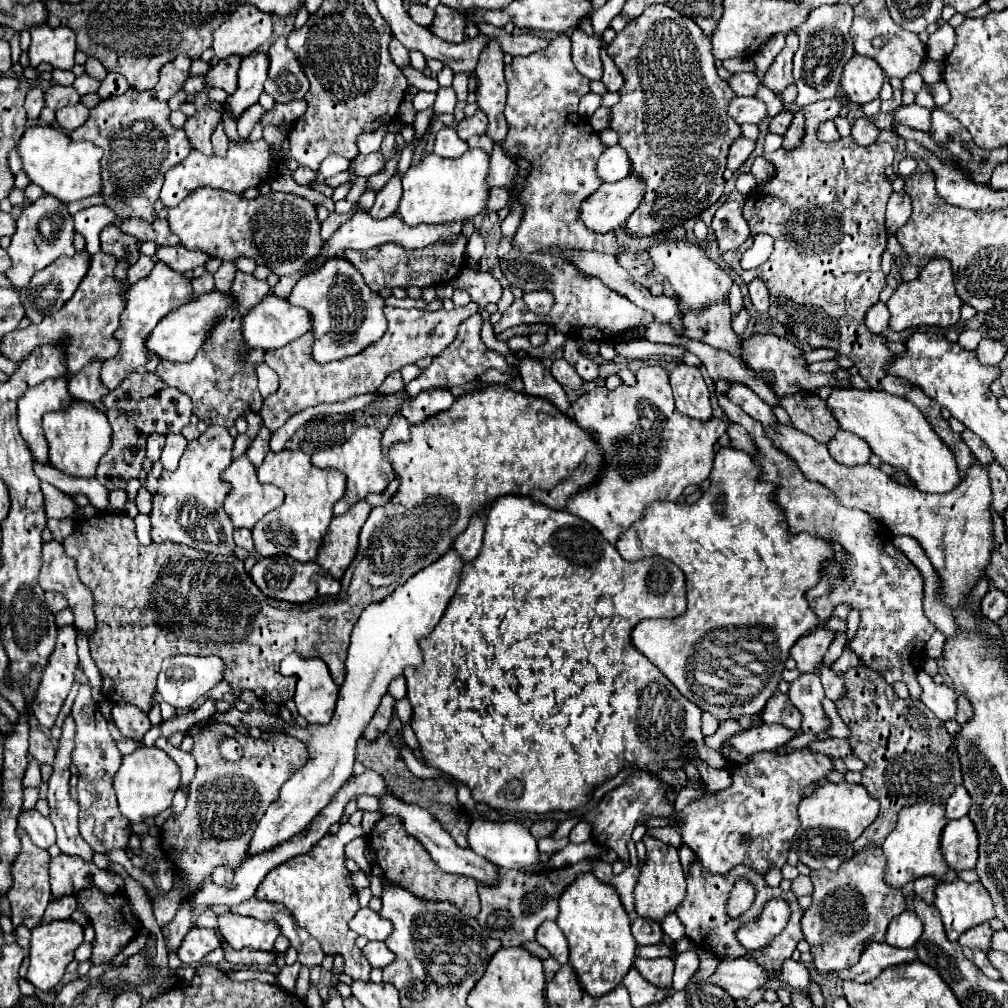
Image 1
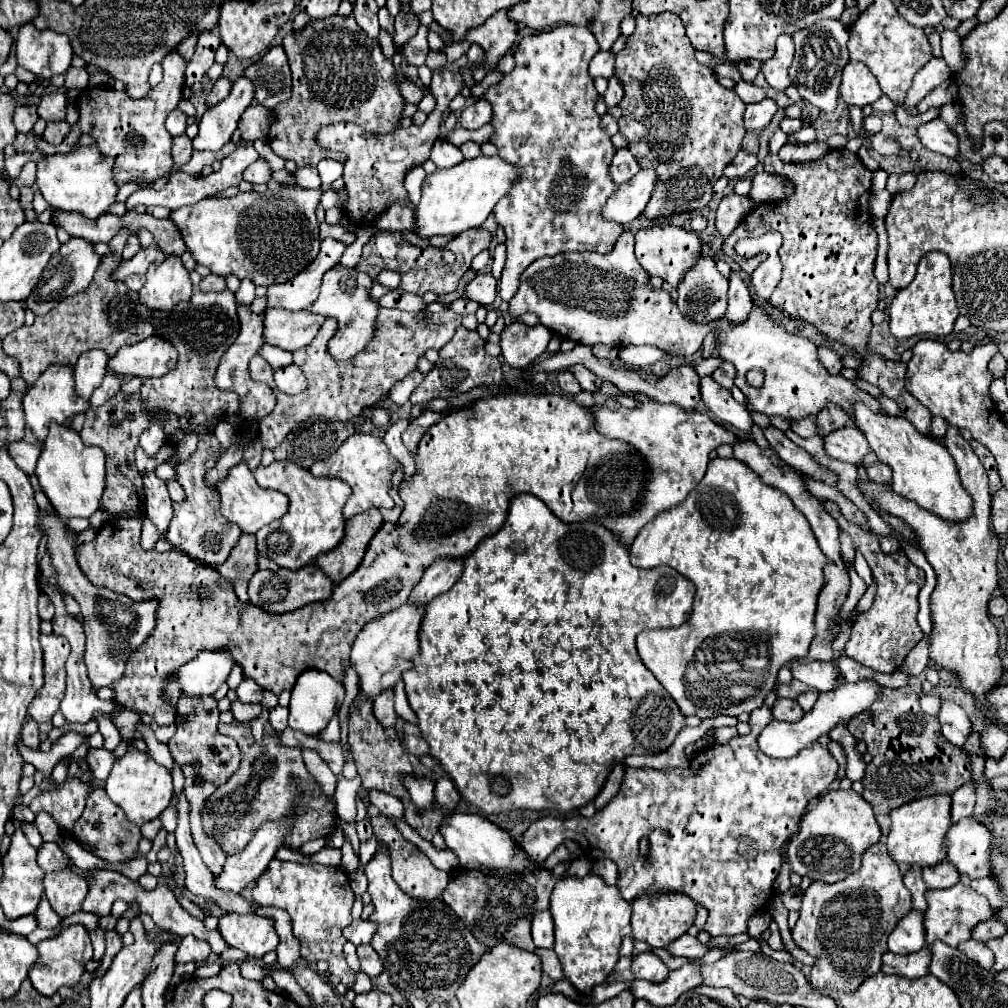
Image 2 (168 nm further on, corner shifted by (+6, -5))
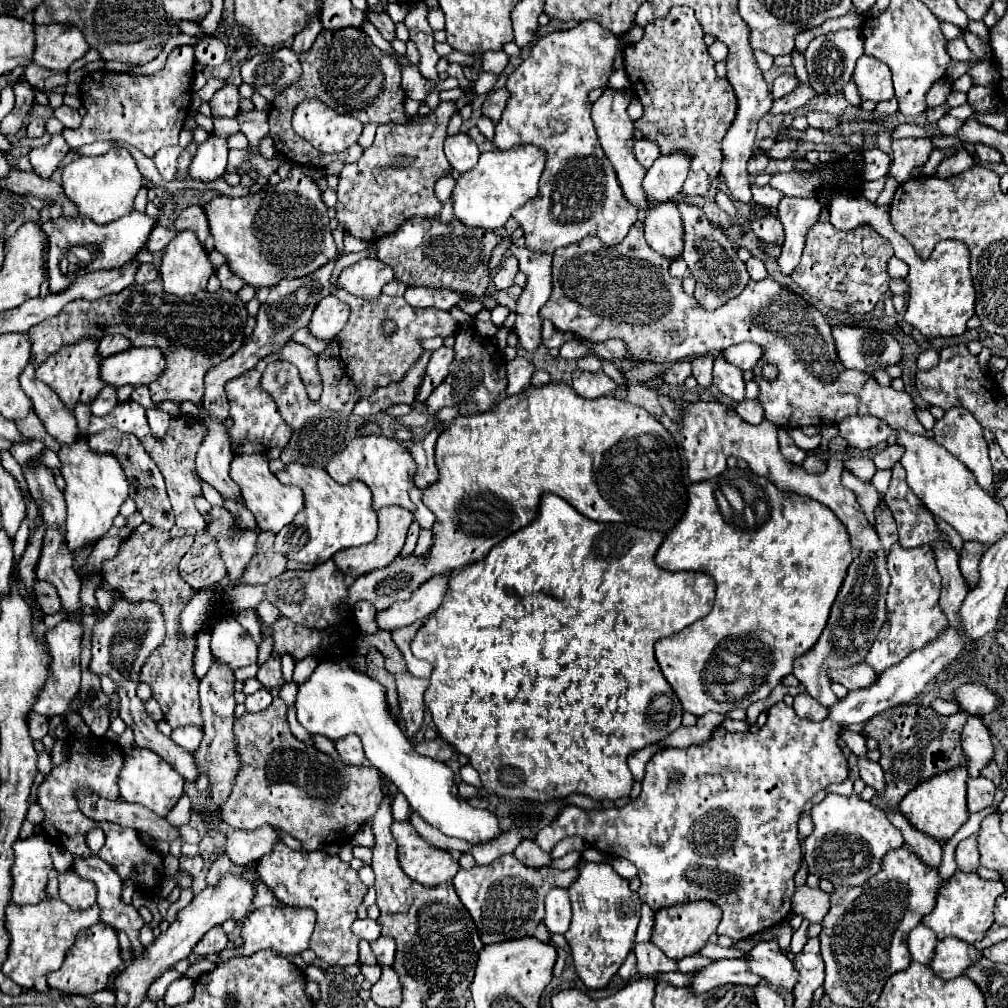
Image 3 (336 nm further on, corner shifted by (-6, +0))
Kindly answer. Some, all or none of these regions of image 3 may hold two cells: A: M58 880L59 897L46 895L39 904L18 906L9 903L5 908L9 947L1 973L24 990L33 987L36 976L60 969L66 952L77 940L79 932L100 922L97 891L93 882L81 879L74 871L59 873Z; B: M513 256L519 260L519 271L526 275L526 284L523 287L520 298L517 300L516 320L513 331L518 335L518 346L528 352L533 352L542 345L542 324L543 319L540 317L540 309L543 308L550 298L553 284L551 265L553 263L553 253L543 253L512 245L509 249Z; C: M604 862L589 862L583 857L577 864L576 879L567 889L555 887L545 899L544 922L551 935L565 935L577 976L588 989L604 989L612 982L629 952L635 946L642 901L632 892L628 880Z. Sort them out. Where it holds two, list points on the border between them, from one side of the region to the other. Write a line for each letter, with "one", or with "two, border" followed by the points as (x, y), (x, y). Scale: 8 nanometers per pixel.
A: two, border (58, 898), (69, 907), (77, 910), (87, 909), (96, 903)
B: one
C: two, border (567, 888), (570, 901), (570, 922), (565, 934)

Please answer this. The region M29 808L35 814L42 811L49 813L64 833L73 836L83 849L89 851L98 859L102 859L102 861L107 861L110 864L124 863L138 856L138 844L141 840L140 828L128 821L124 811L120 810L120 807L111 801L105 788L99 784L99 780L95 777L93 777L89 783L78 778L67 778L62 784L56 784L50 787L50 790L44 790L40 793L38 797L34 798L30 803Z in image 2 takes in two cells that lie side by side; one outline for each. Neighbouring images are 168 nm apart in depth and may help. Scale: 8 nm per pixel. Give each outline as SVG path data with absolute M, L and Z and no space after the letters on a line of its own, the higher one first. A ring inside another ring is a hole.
M93 777L89 781L89 794L82 815L76 820L70 835L85 849L102 861L124 863L138 856L138 844L141 840L140 828L128 821L124 811L111 801L99 780Z
M78 778L66 779L62 784L44 790L34 798L29 808L35 814L46 811L66 834L73 830L82 815L89 794L89 783Z

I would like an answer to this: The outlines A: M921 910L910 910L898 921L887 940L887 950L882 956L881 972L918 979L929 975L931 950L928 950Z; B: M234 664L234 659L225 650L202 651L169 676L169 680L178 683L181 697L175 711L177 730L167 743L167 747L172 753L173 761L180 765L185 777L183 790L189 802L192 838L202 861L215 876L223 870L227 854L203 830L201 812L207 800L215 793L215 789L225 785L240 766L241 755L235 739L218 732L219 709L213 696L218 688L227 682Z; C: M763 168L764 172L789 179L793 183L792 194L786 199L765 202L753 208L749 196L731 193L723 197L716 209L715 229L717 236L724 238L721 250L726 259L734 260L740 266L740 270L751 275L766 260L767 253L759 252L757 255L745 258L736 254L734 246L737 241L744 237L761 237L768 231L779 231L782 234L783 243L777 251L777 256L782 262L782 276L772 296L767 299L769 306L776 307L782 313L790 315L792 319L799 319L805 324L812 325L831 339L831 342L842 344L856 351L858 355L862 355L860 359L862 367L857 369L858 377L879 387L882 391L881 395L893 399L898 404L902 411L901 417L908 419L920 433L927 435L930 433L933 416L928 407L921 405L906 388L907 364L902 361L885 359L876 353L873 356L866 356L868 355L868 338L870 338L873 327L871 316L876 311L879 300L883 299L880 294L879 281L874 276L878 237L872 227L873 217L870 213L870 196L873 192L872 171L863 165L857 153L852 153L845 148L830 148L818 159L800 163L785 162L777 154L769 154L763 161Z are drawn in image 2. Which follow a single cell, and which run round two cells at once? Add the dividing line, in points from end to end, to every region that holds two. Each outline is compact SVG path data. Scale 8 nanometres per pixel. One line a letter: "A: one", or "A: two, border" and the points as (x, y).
A: two, border (926, 946), (906, 954), (898, 954), (889, 949), (887, 950)
B: two, border (181, 695), (183, 694), (187, 697), (212, 696)
C: two, border (753, 208), (739, 223), (724, 238)

